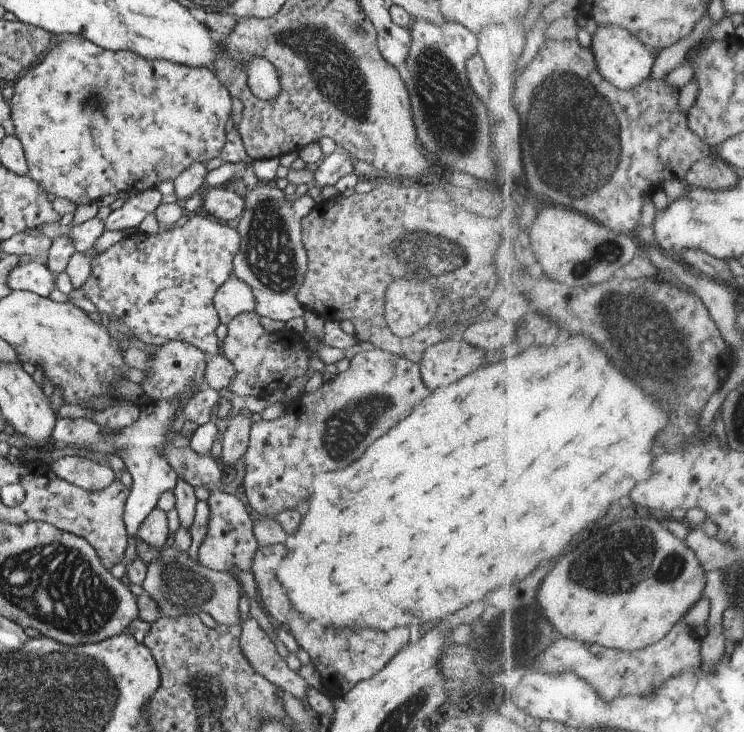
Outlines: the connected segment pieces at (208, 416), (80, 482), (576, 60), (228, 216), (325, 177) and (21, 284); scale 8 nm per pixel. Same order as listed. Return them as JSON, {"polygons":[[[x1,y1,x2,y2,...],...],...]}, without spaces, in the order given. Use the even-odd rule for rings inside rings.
{"polygons":[[[203,387,187,401,181,414,174,420,174,425,180,428,185,421,191,421,201,426,214,420,213,413,217,407,220,396,216,390]],[[89,456,60,457,51,463,49,468,57,478,74,484,85,492,99,492,118,479,111,465,99,464]],[[551,37,542,38,534,44,522,69,516,79,516,92,514,108,520,114,524,126,523,158,525,159,526,174,524,177,528,190,533,190,538,197,547,196,552,203,564,207,579,210,588,217,595,219,615,232,632,232,641,220,641,212,645,206,645,200,655,192,664,188,667,182,678,178,684,178,691,166,699,159,707,158,711,154,711,146,707,144,695,131,691,130,688,114,679,110,680,94,682,91,675,90,673,86,667,86,664,80,655,80,649,77,645,82,631,88,631,90,620,89,610,83,602,76,594,51,585,48,575,40,554,40]],[[227,186,206,188,200,193,203,210,217,220,229,222,243,212,243,196,236,194]],[[336,149,331,154,323,155,321,164,314,172,310,184,313,184,316,188,333,186,339,178,352,171,351,156,348,152]],[[38,259,29,260,27,263,19,263,19,266,11,269,5,282,13,290,29,291,41,297,47,297,55,287,55,279,52,273]]]}

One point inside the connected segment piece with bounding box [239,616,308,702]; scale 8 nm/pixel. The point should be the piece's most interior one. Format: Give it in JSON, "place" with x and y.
{"place":[254,644]}

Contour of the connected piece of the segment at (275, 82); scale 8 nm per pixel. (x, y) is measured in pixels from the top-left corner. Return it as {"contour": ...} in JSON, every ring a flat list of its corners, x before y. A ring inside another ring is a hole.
{"contour":[[251,58,245,66,245,78,251,94,259,100,271,102,279,94,279,76,269,60]]}

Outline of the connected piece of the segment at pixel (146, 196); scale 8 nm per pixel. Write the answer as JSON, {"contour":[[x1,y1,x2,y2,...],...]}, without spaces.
{"contour":[[146,188,144,191,132,192,129,198,115,210,111,211,103,221,104,230,125,230,136,226,154,212,161,196,156,188]]}

